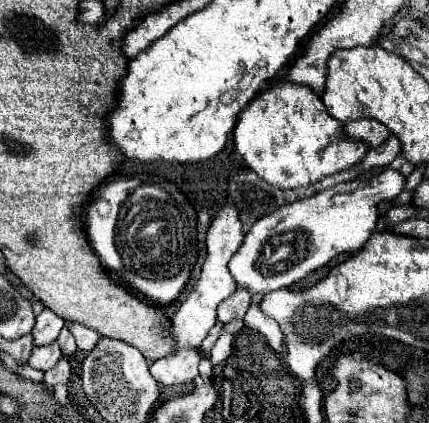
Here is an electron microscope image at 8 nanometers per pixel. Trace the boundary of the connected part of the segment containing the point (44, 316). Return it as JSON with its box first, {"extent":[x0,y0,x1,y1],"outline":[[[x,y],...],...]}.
{"extent":[31,308,65,346],"outline":[[[45,308],[39,316],[37,316],[37,324],[31,332],[33,336],[33,346],[45,346],[57,340],[61,328],[63,328],[65,320],[61,316],[57,316],[55,312],[51,312],[49,308]]]}

